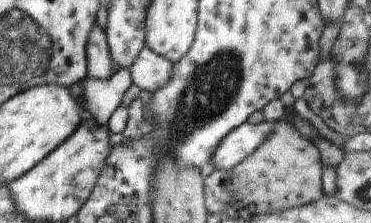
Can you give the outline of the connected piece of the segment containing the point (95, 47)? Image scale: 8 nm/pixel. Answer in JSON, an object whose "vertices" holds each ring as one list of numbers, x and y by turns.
{"vertices":[[95,24,86,46,87,75,95,80,107,80,113,76,113,58,104,31]]}

